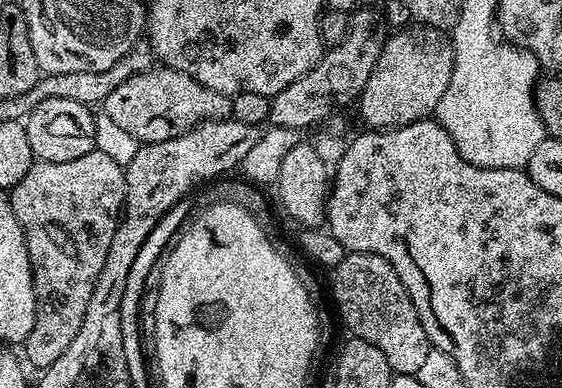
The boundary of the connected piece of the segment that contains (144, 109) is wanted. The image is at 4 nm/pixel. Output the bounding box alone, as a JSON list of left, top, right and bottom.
[104,65,230,144]

